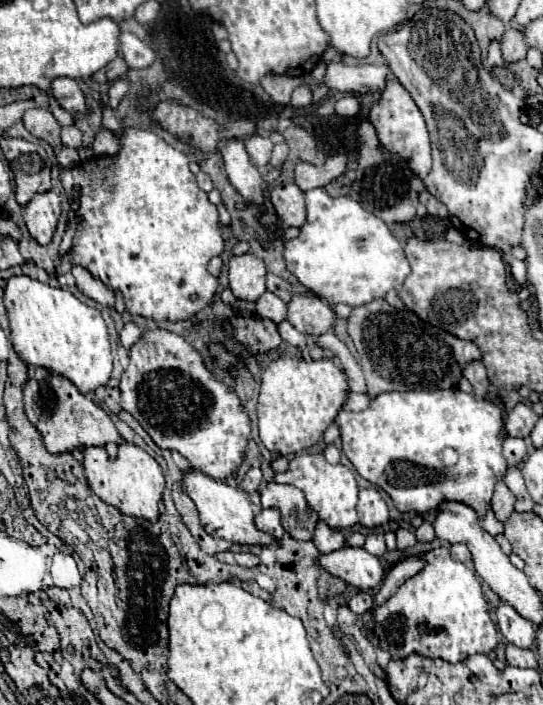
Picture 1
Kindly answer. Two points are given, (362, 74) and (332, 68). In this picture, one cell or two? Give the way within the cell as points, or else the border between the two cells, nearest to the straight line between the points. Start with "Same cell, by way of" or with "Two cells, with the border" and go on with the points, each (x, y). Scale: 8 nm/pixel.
Same cell, by way of (349, 72)

